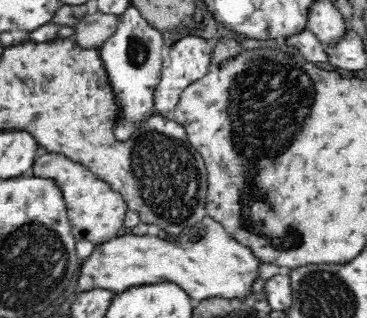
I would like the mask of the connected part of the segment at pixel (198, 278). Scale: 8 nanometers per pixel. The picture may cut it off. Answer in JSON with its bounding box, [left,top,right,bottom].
[80,218,264,302]

